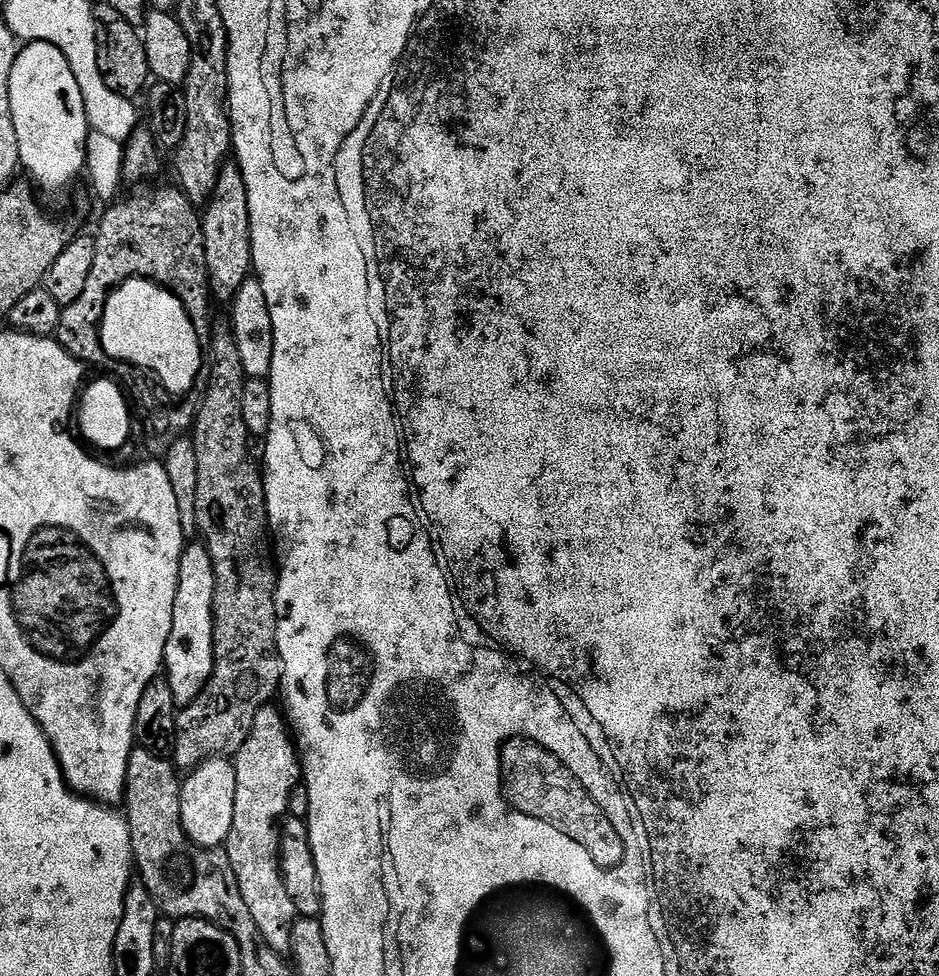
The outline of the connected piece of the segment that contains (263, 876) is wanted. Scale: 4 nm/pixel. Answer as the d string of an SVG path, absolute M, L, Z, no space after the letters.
M272 707L258 710L250 738L246 738L234 757L234 826L228 835L226 851L230 866L234 866L242 898L246 898L246 906L264 941L274 951L288 954L292 950L292 928L298 917L280 872L280 830L282 821L288 816L288 800L301 783L302 769L289 721L279 707Z

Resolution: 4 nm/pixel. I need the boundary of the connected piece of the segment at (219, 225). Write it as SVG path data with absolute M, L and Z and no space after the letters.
M235 162L225 163L224 169L218 174L218 186L214 186L212 199L208 201L202 212L204 221L204 249L206 250L206 267L211 293L224 302L231 302L238 294L242 282L253 275L252 243L250 242L250 206L246 194L244 175L240 173L240 165Z

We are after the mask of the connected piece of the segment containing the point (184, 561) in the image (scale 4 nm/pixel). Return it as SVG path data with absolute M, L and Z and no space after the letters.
M203 542L189 543L180 559L178 590L174 598L174 622L166 642L163 671L174 690L174 702L183 706L194 702L214 670L214 562Z

